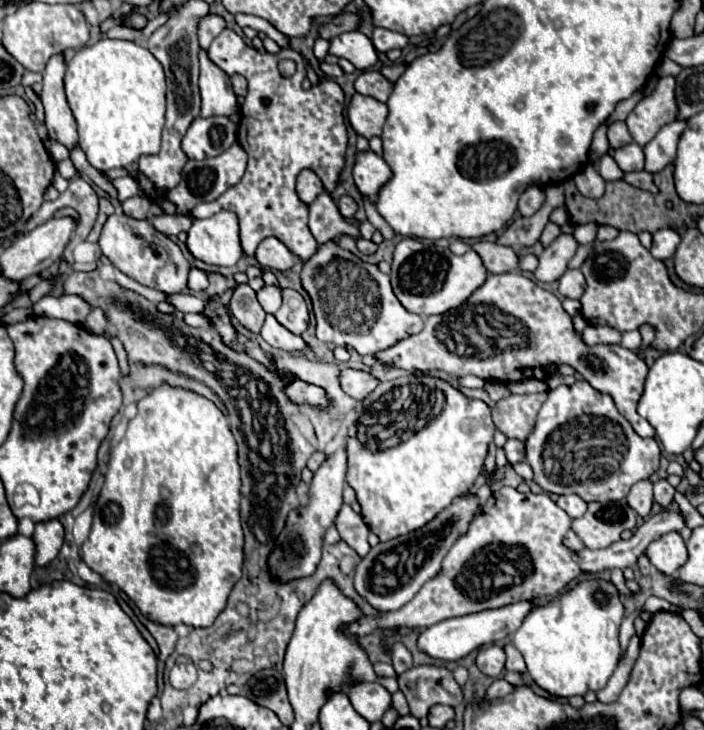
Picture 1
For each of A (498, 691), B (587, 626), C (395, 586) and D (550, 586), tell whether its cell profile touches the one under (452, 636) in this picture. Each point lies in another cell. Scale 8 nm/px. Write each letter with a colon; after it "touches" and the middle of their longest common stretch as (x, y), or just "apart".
A: apart
B: touches (523, 620)
C: apart
D: touches (480, 611)

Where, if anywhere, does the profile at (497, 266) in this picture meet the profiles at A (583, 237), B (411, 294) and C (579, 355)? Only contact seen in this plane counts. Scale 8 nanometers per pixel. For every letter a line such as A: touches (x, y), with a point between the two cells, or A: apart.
A: apart
B: touches (481, 259)
C: touches (504, 272)

